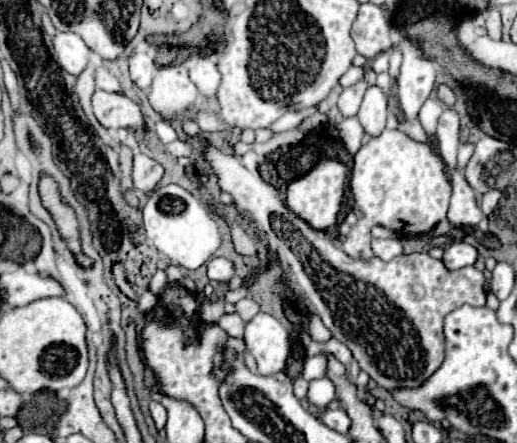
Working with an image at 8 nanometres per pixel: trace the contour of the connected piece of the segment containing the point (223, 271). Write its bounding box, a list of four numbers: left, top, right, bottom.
[206,258,234,282]

